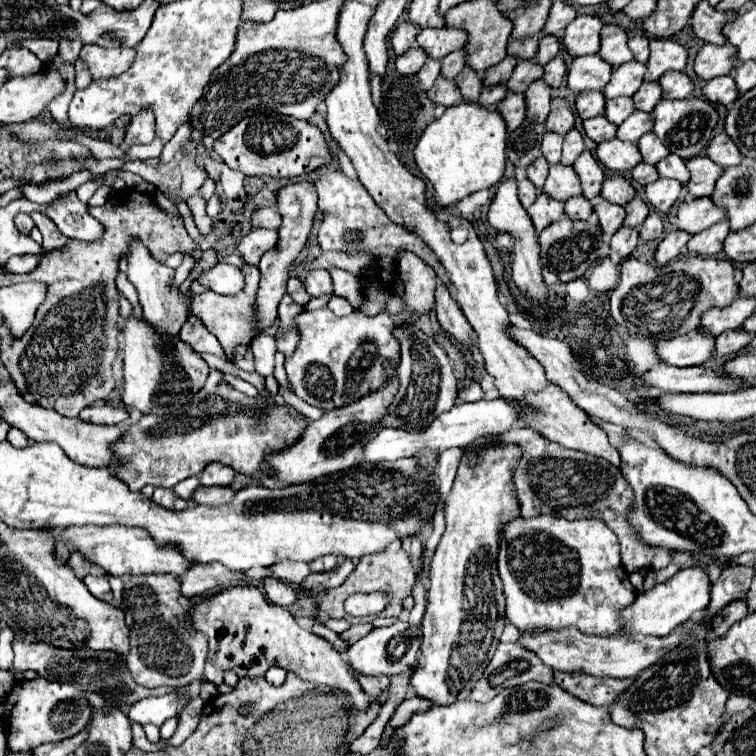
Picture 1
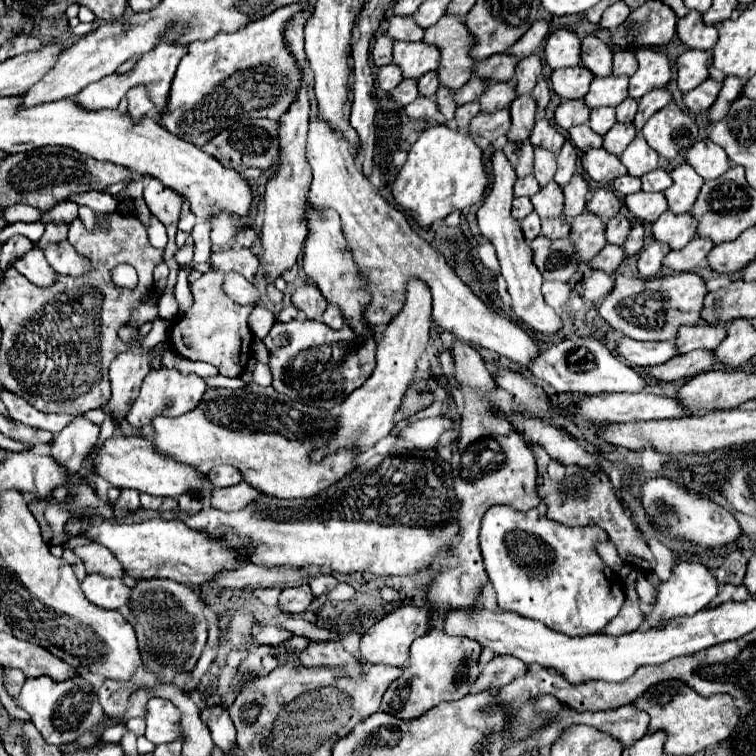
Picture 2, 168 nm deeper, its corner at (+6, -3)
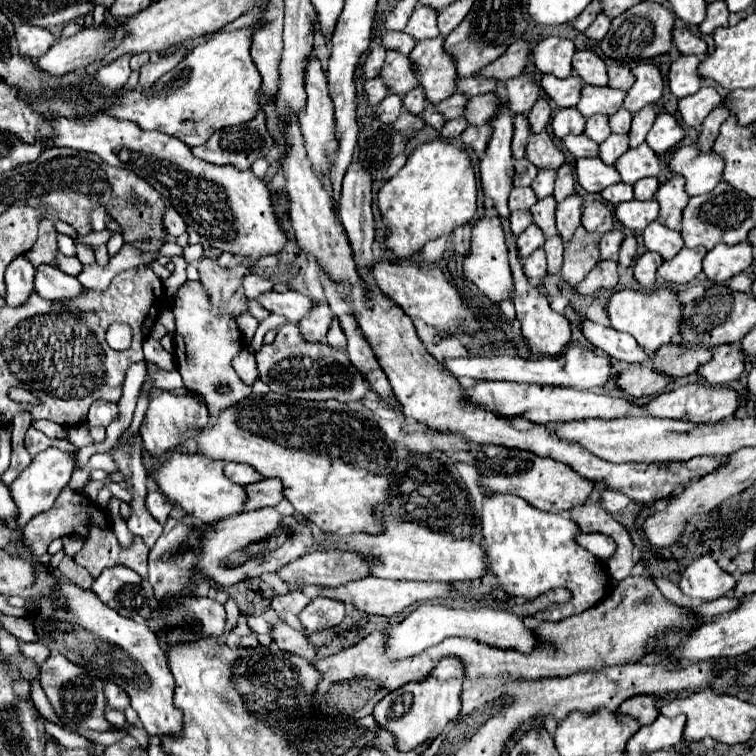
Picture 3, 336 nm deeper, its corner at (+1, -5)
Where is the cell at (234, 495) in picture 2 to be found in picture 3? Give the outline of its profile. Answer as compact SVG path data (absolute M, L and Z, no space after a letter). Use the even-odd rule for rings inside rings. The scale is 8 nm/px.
M263 479L259 483L247 485L247 505L245 511L273 507L283 501L283 483L279 479Z

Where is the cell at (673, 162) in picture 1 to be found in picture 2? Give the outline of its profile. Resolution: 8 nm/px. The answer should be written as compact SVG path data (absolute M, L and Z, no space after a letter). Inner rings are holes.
M662 167L642 175L642 191L666 191L666 187L670 187L670 183L674 183L674 181L670 179L670 173Z

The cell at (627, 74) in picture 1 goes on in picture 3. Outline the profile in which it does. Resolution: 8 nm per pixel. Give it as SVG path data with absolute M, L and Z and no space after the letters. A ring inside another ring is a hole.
M585 85L581 89L581 101L577 105L579 113L583 117L591 117L595 113L603 113L603 115L613 115L625 99L625 91L621 89L611 89L611 87L591 87Z

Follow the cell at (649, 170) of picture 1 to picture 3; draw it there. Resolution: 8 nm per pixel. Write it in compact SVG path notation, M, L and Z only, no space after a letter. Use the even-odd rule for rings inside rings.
M617 183L617 185L603 189L601 197L603 197L603 201L613 203L613 205L623 203L623 201L631 201L633 199L633 187L627 185L627 183Z

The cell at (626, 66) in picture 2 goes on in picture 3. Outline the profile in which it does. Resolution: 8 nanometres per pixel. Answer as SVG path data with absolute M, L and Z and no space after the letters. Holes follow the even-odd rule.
M619 63L611 65L611 67L607 69L607 75L609 75L609 83L607 83L607 87L613 87L613 89L629 91L631 85L633 85L633 81L635 81L635 77L631 75L631 71L629 71L627 67L619 65Z

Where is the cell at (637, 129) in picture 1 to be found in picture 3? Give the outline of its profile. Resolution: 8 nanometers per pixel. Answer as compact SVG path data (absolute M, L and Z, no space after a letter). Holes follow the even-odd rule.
M613 133L599 145L599 159L605 165L613 165L627 149L629 149L629 137Z

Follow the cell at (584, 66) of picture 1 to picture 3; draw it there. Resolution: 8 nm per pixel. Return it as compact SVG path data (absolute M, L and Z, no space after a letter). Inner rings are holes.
M543 75L539 79L539 85L543 87L545 95L557 103L557 107L575 107L581 97L583 81L577 75L571 75L567 79L557 79L551 75Z

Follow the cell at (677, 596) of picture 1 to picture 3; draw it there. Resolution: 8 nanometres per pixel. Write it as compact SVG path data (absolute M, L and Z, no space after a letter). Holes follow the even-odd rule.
M709 555L695 559L681 575L681 591L689 597L713 601L735 587L735 577L725 573Z

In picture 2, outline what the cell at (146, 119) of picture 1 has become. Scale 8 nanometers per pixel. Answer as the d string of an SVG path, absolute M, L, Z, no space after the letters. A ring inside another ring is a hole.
M142 87L130 89L126 99L128 99L128 115L136 123L154 111L154 103L148 99L148 95L146 95L146 91Z

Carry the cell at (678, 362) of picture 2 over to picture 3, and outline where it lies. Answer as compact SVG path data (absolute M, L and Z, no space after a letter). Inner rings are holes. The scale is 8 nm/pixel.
M631 365L619 373L615 383L617 389L627 393L629 397L641 399L661 393L671 383L671 377L653 371L649 365Z

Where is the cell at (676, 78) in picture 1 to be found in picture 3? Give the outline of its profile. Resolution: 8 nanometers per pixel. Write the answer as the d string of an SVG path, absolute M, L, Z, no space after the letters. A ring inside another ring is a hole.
M647 105L637 115L633 115L633 123L631 123L631 131L629 131L629 147L637 147L645 141L655 117L657 117L657 113L655 113L653 105Z

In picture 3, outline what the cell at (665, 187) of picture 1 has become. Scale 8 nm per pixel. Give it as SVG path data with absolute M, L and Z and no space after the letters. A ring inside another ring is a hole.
M625 201L615 207L615 219L631 229L631 231L643 231L651 221L659 217L659 205L655 201Z

